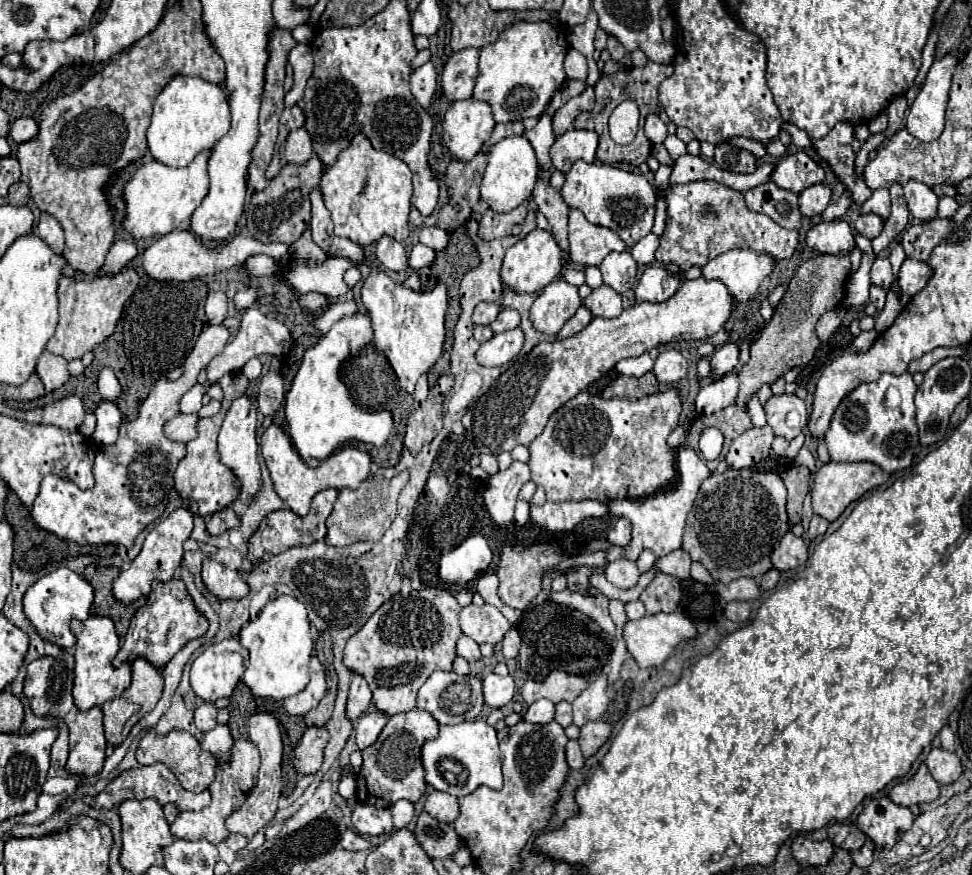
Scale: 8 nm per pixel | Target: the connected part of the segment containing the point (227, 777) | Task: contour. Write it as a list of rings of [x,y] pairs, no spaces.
[[[236,741],[232,747],[232,759],[228,763],[218,761],[216,767],[216,779],[210,785],[210,793],[212,793],[212,803],[194,813],[194,811],[184,811],[176,817],[176,821],[170,825],[170,831],[174,837],[178,839],[190,839],[190,841],[198,841],[198,839],[206,839],[214,845],[222,843],[228,837],[228,831],[224,827],[224,821],[228,815],[232,815],[232,811],[240,809],[240,803],[244,803],[244,799],[248,797],[250,789],[256,783],[256,775],[258,775],[258,749],[250,743],[250,741]]]

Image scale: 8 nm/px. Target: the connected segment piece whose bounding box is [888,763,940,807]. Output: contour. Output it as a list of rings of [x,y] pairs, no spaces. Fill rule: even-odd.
[[[922,763],[910,779],[896,783],[888,795],[894,803],[910,807],[910,805],[932,803],[938,797],[938,793],[940,793],[940,785],[934,781],[928,767]]]

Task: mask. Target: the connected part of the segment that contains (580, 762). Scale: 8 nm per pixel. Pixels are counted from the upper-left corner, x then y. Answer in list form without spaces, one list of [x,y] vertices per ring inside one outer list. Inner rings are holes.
[[[568,741],[566,759],[568,759],[570,769],[582,769],[584,767],[584,757],[582,757],[582,751],[580,751],[578,741]]]

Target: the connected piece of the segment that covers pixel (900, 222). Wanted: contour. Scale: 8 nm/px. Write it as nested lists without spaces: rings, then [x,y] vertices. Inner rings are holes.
[[[900,183],[890,185],[890,197],[892,197],[892,213],[886,219],[882,233],[876,239],[872,239],[874,255],[880,255],[892,241],[896,241],[900,237],[900,233],[904,231],[904,227],[908,225],[908,207],[906,207],[904,191],[902,191]]]

